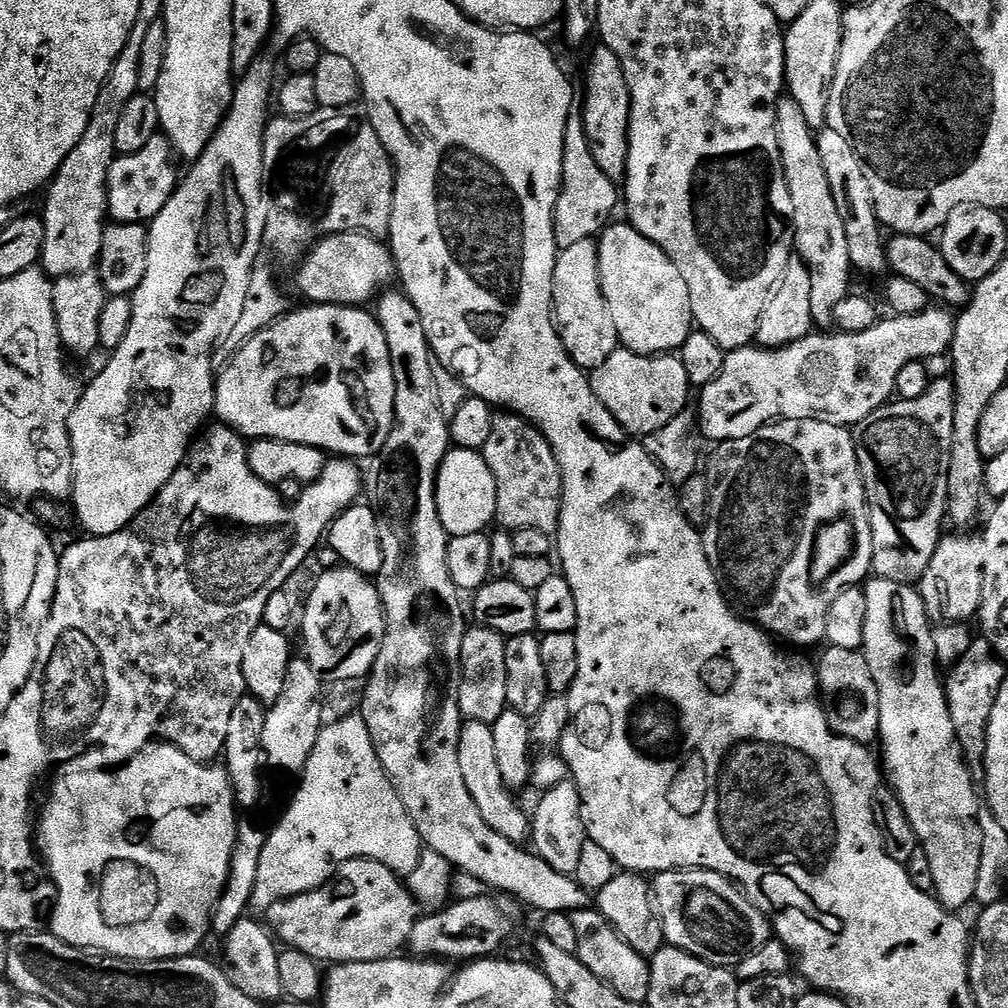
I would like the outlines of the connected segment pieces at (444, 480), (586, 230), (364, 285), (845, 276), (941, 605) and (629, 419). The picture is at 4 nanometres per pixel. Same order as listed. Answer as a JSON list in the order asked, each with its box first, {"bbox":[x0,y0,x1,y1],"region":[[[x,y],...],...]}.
[{"bbox":[436,447,496,537],"region":[[[453,447],[444,456],[442,466],[436,479],[436,501],[438,502],[438,518],[442,518],[442,526],[449,537],[462,534],[478,534],[485,531],[496,519],[496,483],[494,474],[490,474],[490,466],[486,466],[483,455],[474,449]]]},{"bbox":[554,115,618,249],"region":[[[583,115],[569,116],[564,135],[562,182],[554,214],[557,249],[599,237],[613,219],[611,216],[616,208],[616,196],[618,200],[617,181],[606,178],[606,174],[602,174],[602,169],[598,167],[598,162],[594,162],[594,154],[590,154],[590,142],[586,138]]]},{"bbox":[297,232,397,305],"region":[[[333,232],[333,236],[313,243],[307,255],[299,261],[297,290],[312,304],[371,305],[378,293],[387,289],[391,280],[397,279],[389,245],[366,232]]]},{"bbox":[776,98,854,330],"region":[[[782,98],[776,104],[776,133],[786,186],[790,186],[790,202],[794,205],[794,248],[799,259],[810,269],[812,322],[817,329],[828,330],[833,327],[834,306],[849,296],[851,288],[848,287],[854,277],[850,250],[846,243],[846,226],[842,226],[838,202],[834,202],[834,194],[830,194],[830,182],[826,178],[826,166],[822,166],[822,154],[818,154],[814,130],[809,127],[802,110],[798,110],[798,102],[791,98]]]},{"bbox":[918,536,984,624],"region":[[[948,536],[941,539],[934,550],[934,558],[930,558],[930,566],[926,566],[926,574],[920,580],[918,591],[923,598],[929,620],[936,624],[965,623],[971,621],[979,613],[982,600],[982,582],[984,581],[984,549],[981,541],[972,536]]]},{"bbox":[590,350,690,438],"region":[[[617,350],[602,362],[602,366],[591,369],[590,379],[594,394],[610,410],[610,414],[633,438],[643,438],[662,430],[670,418],[689,407],[690,385],[686,378],[686,366],[682,366],[679,355],[657,354],[639,356],[636,352]]]}]

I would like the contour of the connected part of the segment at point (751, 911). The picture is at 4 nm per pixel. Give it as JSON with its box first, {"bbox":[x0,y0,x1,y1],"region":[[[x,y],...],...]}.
{"bbox":[650,868,773,970],"region":[[[701,868],[657,872],[651,877],[650,887],[665,941],[702,962],[735,970],[754,950],[773,939],[769,917],[750,903],[739,884],[722,874]]]}

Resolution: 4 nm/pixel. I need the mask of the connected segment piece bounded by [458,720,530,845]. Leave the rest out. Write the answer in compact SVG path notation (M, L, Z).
M477 720L461 723L458 763L462 765L462 778L466 782L466 790L470 790L470 798L474 798L474 806L478 806L486 826L490 826L490 830L495 830L497 834L502 834L502 838L523 845L530 836L530 816L516 805L517 797L512 789L506 786L506 782L502 782L502 773L498 771L498 757L494 751L491 724L483 724Z

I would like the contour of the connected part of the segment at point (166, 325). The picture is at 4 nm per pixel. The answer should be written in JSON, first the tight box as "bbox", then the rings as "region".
{"bbox":[68,58,274,537],"region":[[[264,58],[257,59],[251,68],[239,77],[232,94],[232,104],[228,107],[228,115],[220,124],[220,129],[212,136],[212,140],[206,146],[206,150],[191,165],[188,177],[179,181],[175,194],[162,206],[162,210],[148,228],[148,257],[146,258],[146,278],[138,285],[130,299],[132,301],[132,321],[126,330],[123,342],[108,356],[108,365],[92,380],[89,388],[85,387],[80,394],[80,401],[76,403],[76,409],[70,414],[68,433],[72,443],[72,495],[70,503],[76,507],[76,516],[80,524],[85,528],[89,537],[109,536],[118,534],[118,530],[128,527],[132,519],[141,510],[147,508],[155,500],[157,494],[174,478],[174,474],[180,469],[180,464],[188,455],[194,437],[209,423],[208,415],[213,415],[216,406],[216,381],[214,379],[214,365],[212,354],[216,351],[221,340],[228,336],[238,318],[245,309],[246,294],[250,287],[252,268],[262,252],[263,232],[265,223],[264,203],[262,192],[266,183],[266,159],[264,156],[264,127],[268,124],[270,113],[268,103],[273,103],[274,84],[268,77],[268,64]]]}

